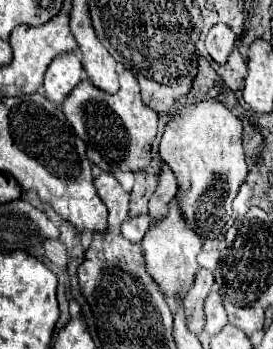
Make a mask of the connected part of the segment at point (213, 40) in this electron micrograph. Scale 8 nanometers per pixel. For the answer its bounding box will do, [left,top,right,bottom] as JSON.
[205,23,235,65]

